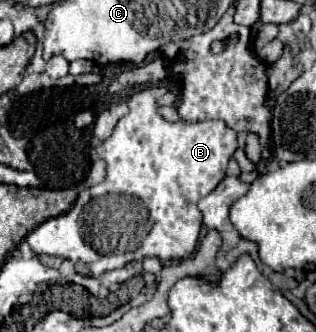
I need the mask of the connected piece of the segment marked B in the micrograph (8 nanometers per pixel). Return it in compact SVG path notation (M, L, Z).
M164 86L143 88L127 100L129 114L119 120L111 138L97 148L97 154L107 162L105 180L81 192L67 214L45 220L25 238L33 254L69 258L75 262L79 274L83 276L101 276L103 272L123 268L127 262L143 260L145 256L181 260L193 254L203 220L197 202L225 178L227 162L237 150L237 132L223 120L209 120L199 124L163 120L157 114L157 98L166 89Z

